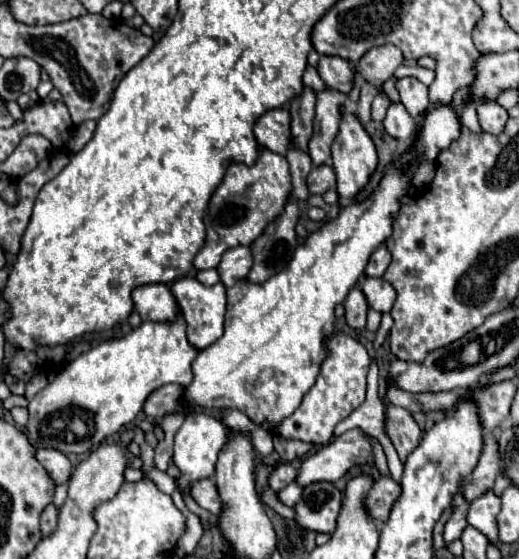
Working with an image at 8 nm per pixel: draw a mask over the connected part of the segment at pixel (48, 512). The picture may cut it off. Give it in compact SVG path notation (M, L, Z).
M51 503L51 505L45 507L45 511L41 513L41 533L43 533L43 535L49 535L55 527L57 527L57 507Z

